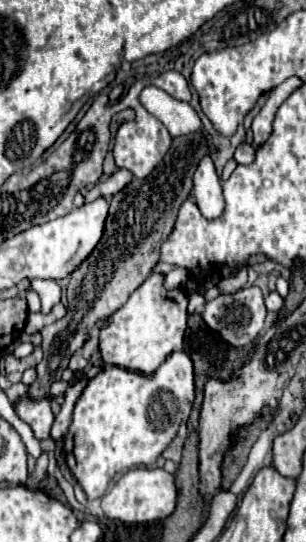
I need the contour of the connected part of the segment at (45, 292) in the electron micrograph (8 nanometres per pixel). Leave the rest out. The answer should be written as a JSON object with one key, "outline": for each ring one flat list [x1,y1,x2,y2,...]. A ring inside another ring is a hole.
{"outline":[[32,279,30,291,36,291,42,301,42,313,48,313,58,301,60,301,60,287,56,281,44,281,44,279]]}

